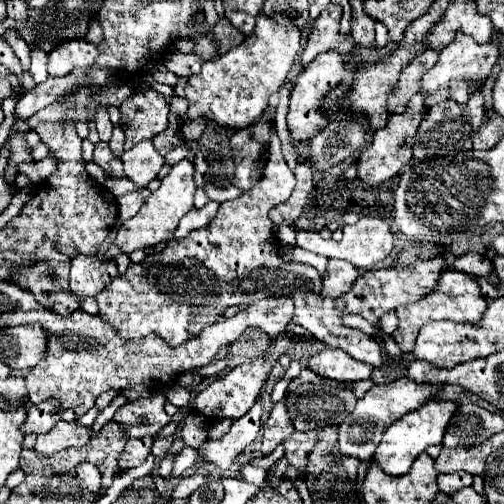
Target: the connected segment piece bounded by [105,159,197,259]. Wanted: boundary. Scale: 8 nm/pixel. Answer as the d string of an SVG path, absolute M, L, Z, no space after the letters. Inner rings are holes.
M189 159L175 163L171 167L171 171L167 173L167 177L161 179L161 187L147 197L147 201L143 203L139 213L117 229L115 241L105 249L105 257L115 259L121 251L133 253L135 249L143 249L147 245L157 245L161 241L167 241L173 235L173 231L177 229L181 217L185 217L193 209L193 195L197 191L193 175L195 175L195 165Z

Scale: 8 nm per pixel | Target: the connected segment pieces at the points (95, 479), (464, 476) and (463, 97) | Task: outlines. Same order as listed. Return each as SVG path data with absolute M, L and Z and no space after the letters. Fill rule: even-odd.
M81 463L77 467L77 475L91 493L99 493L99 489L101 489L101 473L99 473L99 469L95 465Z
M459 471L459 473L439 475L437 481L439 481L439 491L451 495L451 493L461 491L461 489L465 489L465 487L471 487L471 483L473 483L473 475L471 475L471 473L463 473L463 471Z
M455 81L455 83L451 83L451 99L457 101L457 103L465 103L465 101L469 99L465 81Z

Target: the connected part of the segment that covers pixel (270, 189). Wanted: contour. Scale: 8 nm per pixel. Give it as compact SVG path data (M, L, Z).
M273 133L269 143L269 161L265 165L265 175L259 179L259 183L251 191L245 191L241 197L225 201L219 207L215 219L207 227L195 229L183 239L171 239L161 253L147 255L143 263L131 263L123 275L117 275L101 293L97 293L99 315L105 321L113 323L123 339L139 339L149 333L157 333L167 343L179 345L183 343L183 339L189 339L191 335L197 335L203 327L215 323L217 317L223 315L229 305L251 305L267 297L281 297L283 293L297 305L295 323L305 327L315 339L323 341L327 347L339 347L353 359L369 363L373 367L387 363L387 359L383 357L381 343L361 333L359 329L345 327L341 323L341 315L335 311L335 301L321 297L321 277L315 267L281 259L279 245L273 233L273 223L267 213L271 207L287 201L293 189L295 189L295 175L291 173L291 169L283 159L281 141L277 133Z

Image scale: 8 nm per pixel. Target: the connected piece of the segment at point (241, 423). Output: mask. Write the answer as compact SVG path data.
M255 403L255 405L251 407L251 411L249 411L243 419L237 419L237 421L233 423L229 435L221 437L221 439L217 439L217 441L205 441L205 443L199 447L199 455L201 455L201 457L199 457L197 465L199 465L201 461L211 461L211 463L217 463L217 467L221 467L223 471L229 469L229 467L233 465L235 457L237 457L241 451L245 451L245 447L257 437L257 431L259 431L259 425L261 425L261 413L263 413L261 403Z

